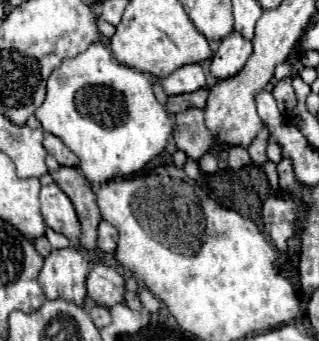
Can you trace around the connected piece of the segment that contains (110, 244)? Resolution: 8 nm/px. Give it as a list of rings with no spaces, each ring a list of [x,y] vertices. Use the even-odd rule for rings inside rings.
[[[102,221],[98,225],[98,249],[102,249],[104,253],[112,253],[116,249],[116,243],[118,243],[116,227],[112,227],[110,223]]]

